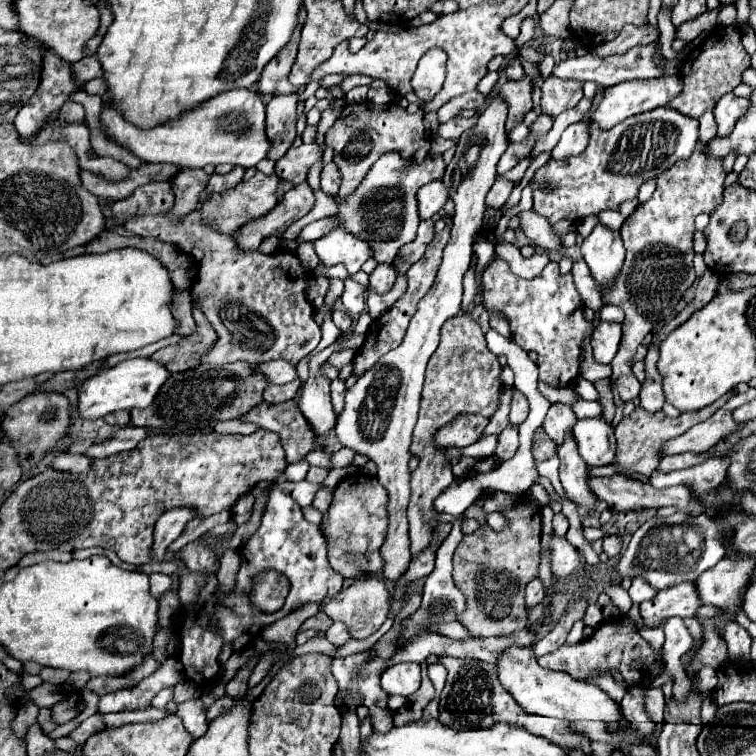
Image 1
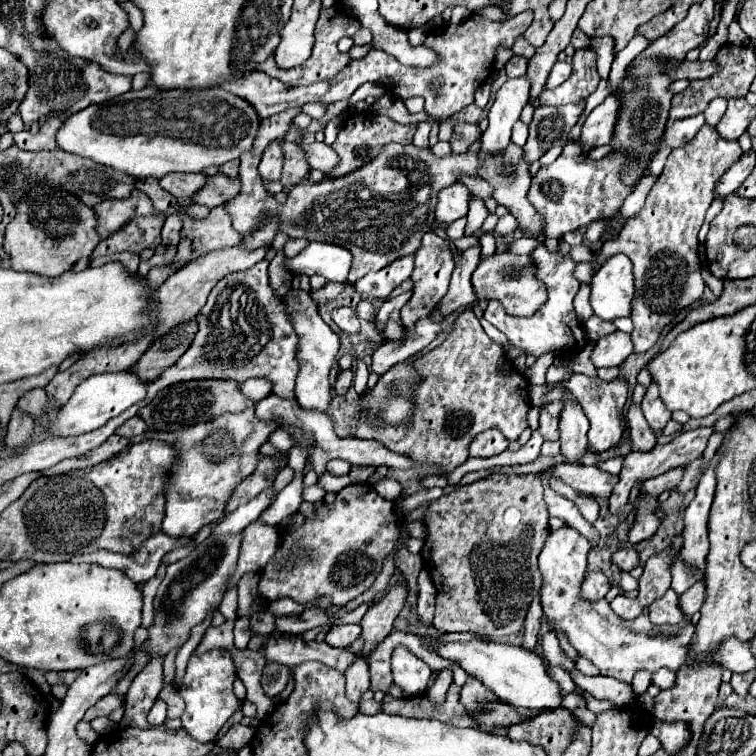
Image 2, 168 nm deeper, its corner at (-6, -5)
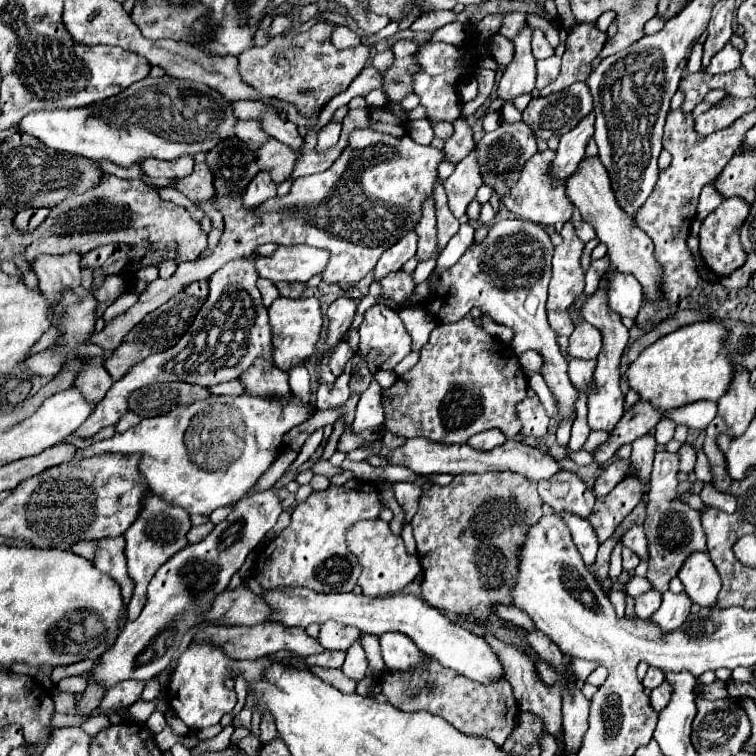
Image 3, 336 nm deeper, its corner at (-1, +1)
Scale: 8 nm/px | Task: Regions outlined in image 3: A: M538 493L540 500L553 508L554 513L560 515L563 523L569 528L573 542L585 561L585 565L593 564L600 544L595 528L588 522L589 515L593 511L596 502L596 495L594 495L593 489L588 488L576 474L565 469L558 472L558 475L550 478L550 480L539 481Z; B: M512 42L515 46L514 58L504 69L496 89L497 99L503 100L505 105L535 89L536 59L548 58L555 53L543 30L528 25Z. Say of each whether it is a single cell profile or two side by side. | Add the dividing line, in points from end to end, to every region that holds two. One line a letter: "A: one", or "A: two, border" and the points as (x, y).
A: two, border (559, 514), (566, 510), (587, 518)
B: two, border (532, 28), (530, 45), (532, 56), (535, 59)

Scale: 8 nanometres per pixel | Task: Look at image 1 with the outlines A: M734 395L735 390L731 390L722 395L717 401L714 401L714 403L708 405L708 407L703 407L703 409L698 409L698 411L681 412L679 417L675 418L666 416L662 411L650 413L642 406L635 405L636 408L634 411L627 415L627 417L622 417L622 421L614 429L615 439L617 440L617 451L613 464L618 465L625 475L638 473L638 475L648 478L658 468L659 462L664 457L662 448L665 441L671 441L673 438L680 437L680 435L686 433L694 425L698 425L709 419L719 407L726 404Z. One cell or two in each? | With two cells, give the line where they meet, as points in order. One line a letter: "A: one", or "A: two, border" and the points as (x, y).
A: one

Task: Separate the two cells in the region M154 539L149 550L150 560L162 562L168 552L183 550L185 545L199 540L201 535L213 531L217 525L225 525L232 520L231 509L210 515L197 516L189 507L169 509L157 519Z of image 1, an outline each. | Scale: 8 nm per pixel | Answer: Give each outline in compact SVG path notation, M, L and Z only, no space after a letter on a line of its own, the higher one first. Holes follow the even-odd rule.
M189 507L169 509L157 519L154 527L154 539L149 550L150 560L162 562L169 545L184 531L188 521L197 516L194 509Z
M224 509L224 511L216 513L216 515L210 515L209 517L194 516L191 521L188 521L181 535L169 545L167 551L182 551L185 545L199 540L204 533L211 532L217 525L225 525L225 523L229 523L231 520L231 509Z

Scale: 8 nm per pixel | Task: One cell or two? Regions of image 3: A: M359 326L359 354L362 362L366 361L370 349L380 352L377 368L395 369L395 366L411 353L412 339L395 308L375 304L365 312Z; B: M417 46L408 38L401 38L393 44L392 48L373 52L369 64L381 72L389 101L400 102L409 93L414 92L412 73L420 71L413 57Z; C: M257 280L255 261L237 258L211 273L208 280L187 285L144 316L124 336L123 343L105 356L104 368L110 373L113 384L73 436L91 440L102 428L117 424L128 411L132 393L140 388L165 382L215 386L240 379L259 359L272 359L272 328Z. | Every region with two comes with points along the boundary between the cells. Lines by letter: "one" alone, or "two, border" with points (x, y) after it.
A: one
B: two, border (392, 48), (393, 62), (390, 68), (382, 75)
C: two, border (208, 280), (206, 297), (186, 332), (165, 350), (142, 359), (113, 381)

